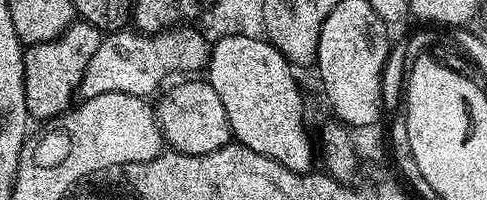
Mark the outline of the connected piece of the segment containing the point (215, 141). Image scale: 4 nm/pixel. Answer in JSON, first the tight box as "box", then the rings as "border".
{"box":[154,78,233,154],"border":[[[188,78],[185,84],[176,84],[160,101],[155,101],[154,111],[156,121],[160,127],[160,132],[164,135],[167,147],[173,152],[190,154],[210,154],[222,146],[226,146],[233,139],[232,127],[228,125],[226,118],[226,106],[222,106],[222,101],[218,99],[218,93],[214,91],[214,86],[208,84],[204,78]]]}

